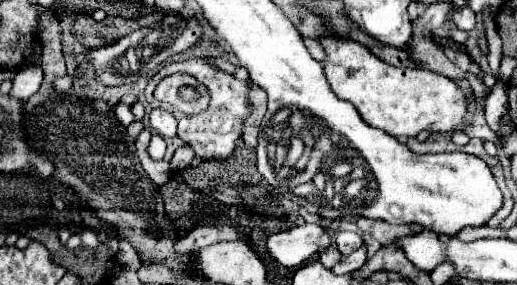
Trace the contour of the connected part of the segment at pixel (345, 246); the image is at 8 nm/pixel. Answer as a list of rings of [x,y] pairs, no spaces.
[[[338,231],[337,248],[342,255],[348,256],[362,245],[362,237],[354,232]]]

